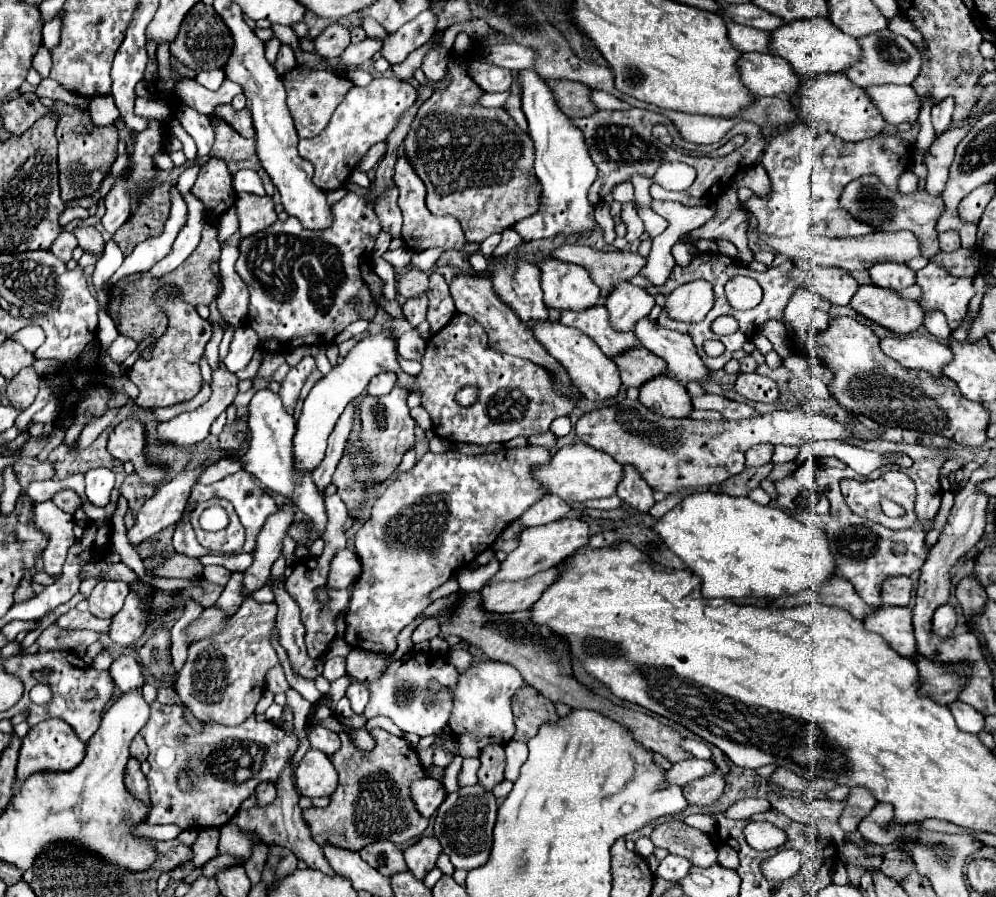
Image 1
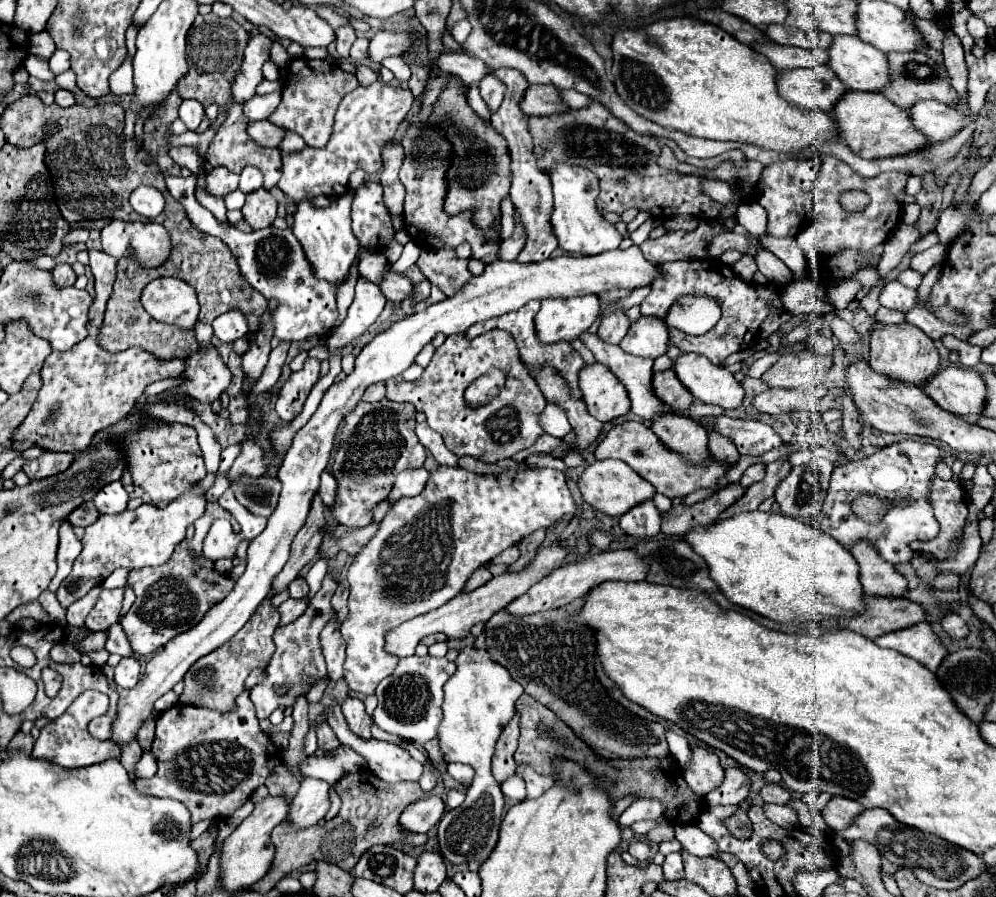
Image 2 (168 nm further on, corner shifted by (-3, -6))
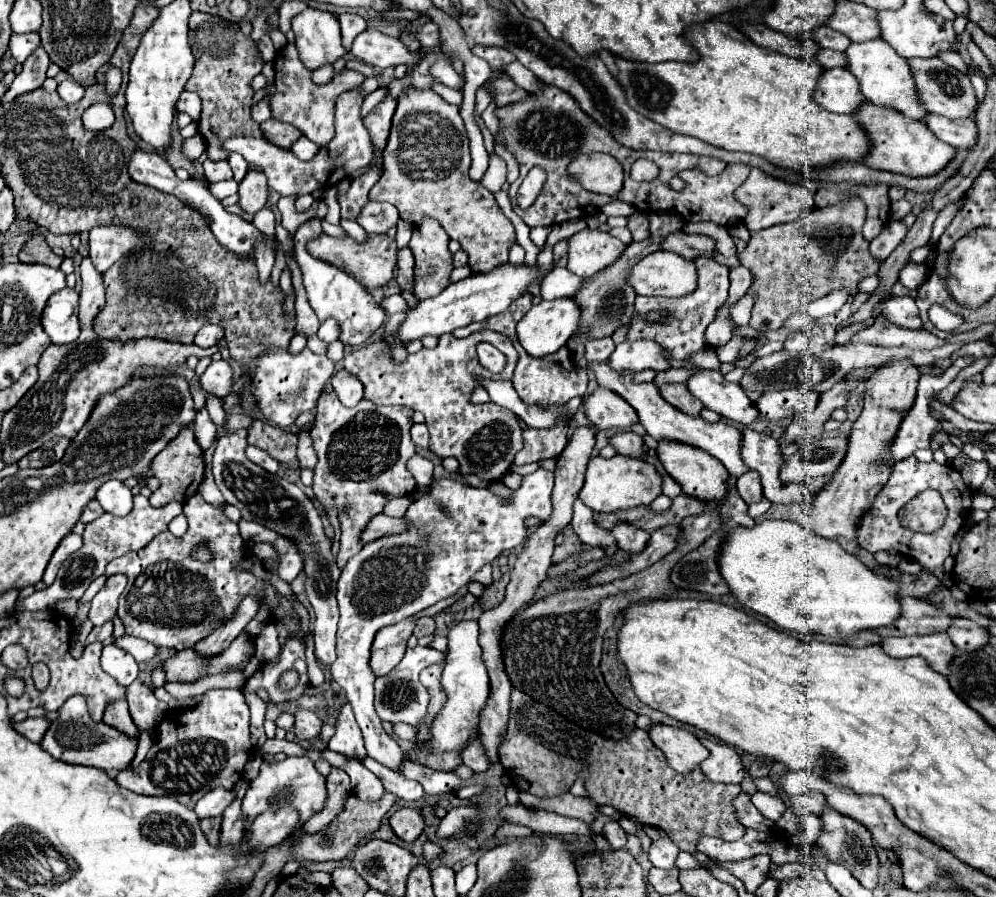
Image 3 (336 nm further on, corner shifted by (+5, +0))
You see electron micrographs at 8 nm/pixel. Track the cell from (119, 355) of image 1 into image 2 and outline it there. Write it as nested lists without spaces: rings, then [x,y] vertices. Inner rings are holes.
[[[89,249],[89,267],[95,277],[95,299],[89,309],[89,337],[77,343],[73,349],[65,353],[53,351],[45,359],[45,365],[41,369],[43,387],[39,391],[39,397],[35,400],[25,423],[21,423],[21,427],[15,431],[13,449],[19,453],[33,445],[49,451],[69,453],[75,449],[85,449],[97,431],[111,427],[113,423],[125,419],[133,411],[135,403],[139,401],[143,389],[149,383],[165,377],[177,377],[185,369],[183,359],[173,359],[165,363],[145,353],[141,347],[109,353],[97,343],[105,303],[111,295],[111,287],[115,281],[117,259],[109,257],[101,249]]]

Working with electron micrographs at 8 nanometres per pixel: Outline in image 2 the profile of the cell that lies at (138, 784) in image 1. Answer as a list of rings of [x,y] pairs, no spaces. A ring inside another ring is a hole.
[[[135,739],[129,747],[123,747],[123,749],[121,749],[121,761],[123,761],[125,769],[129,771],[129,777],[131,777],[131,779],[137,779],[137,775],[135,775],[135,765],[137,765],[137,761],[141,759],[141,755],[143,755],[143,751],[141,751],[141,747],[137,745],[137,739]]]

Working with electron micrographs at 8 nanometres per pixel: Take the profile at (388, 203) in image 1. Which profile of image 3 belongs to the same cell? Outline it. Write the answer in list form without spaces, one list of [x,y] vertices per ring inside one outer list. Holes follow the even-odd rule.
[[[387,91],[385,99],[369,113],[369,117],[365,119],[365,127],[371,131],[373,137],[373,145],[375,149],[383,149],[389,137],[389,127],[391,127],[391,117],[395,113],[397,101],[395,97]]]

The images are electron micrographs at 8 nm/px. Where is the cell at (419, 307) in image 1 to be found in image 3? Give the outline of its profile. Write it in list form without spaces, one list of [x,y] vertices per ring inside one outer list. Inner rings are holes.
[[[409,247],[397,251],[397,283],[399,287],[413,289],[413,253]]]

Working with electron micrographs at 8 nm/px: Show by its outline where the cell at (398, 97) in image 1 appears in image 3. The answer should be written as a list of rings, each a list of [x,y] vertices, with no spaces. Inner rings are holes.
[[[351,89],[339,97],[337,111],[335,111],[337,133],[329,145],[319,149],[319,153],[317,153],[317,157],[313,157],[313,161],[297,161],[297,157],[293,157],[291,151],[277,149],[263,137],[259,137],[259,139],[233,137],[229,141],[223,141],[221,149],[229,151],[229,153],[233,153],[233,151],[241,153],[249,165],[255,165],[265,173],[269,187],[281,195],[313,193],[315,189],[325,189],[325,187],[337,185],[345,177],[357,175],[367,169],[367,165],[373,157],[373,141],[369,137],[367,127],[361,121],[361,103],[363,103],[363,95],[359,93],[359,89]]]

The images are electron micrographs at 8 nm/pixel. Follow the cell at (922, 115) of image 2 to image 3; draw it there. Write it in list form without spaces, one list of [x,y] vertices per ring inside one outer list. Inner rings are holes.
[[[929,115],[927,127],[945,143],[953,147],[971,149],[977,143],[977,125],[973,119],[945,119],[939,115]]]

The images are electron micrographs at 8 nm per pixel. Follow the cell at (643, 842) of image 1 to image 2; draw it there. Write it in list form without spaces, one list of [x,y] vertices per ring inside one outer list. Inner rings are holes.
[[[635,841],[629,845],[629,853],[637,859],[637,861],[647,861],[651,855],[651,847],[649,841]]]

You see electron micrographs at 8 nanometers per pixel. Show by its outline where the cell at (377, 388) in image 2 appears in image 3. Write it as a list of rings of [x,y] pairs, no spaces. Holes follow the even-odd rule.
[[[343,367],[333,375],[331,385],[333,385],[333,391],[337,393],[339,401],[345,407],[353,407],[353,405],[357,405],[363,399],[363,385],[361,385],[361,381],[357,381],[357,377],[353,377],[353,373],[345,371]]]

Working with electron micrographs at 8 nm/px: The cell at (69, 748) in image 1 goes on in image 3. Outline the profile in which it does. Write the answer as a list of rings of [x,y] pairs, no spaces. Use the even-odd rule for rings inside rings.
[[[71,697],[69,703],[65,703],[59,709],[59,719],[51,723],[49,731],[45,733],[41,747],[53,755],[59,761],[71,763],[71,765],[85,765],[85,767],[97,767],[103,771],[111,769],[129,769],[135,751],[137,751],[137,739],[129,737],[115,727],[109,727],[107,723],[91,721],[85,699],[83,697]]]

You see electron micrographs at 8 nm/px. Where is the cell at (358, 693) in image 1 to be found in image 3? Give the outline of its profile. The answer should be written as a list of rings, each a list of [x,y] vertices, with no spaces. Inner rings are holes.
[[[349,703],[341,707],[339,721],[337,721],[337,733],[329,741],[329,749],[335,753],[341,753],[345,757],[351,757],[351,759],[365,759],[367,757],[365,747],[363,747],[361,729],[355,721],[355,715],[353,715],[353,709]]]

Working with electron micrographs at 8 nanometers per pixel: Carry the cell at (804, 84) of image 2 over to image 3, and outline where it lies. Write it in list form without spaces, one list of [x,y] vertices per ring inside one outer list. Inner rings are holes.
[[[837,67],[823,69],[815,91],[815,101],[833,113],[853,113],[861,107],[861,103],[865,103],[865,97],[861,95],[853,73]]]

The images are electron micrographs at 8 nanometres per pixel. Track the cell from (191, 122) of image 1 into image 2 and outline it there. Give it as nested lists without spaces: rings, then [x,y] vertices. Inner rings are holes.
[[[183,99],[181,107],[179,107],[179,119],[187,125],[187,129],[191,131],[197,131],[199,123],[201,123],[201,117],[203,117],[205,109],[199,101],[195,99]]]

